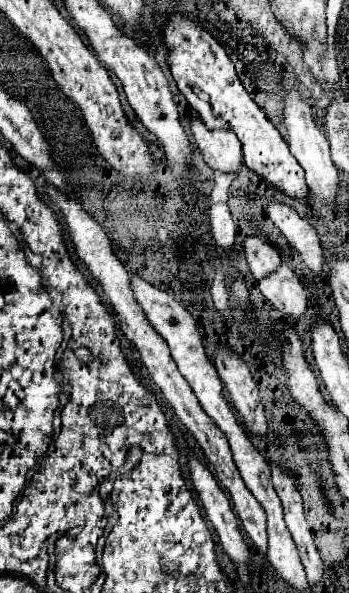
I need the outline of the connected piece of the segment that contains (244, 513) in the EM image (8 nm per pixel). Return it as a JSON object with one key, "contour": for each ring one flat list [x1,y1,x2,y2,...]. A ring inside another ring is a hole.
{"contour":[[49,183,45,185,47,187,47,193,49,197,53,197,55,205,61,209,63,217,65,217,65,223,67,223,67,229,69,229,69,235,71,235,71,241,73,241,73,247,77,251,77,255,83,259,83,263,87,265,87,269,91,271,91,275,101,283,107,299,111,301,111,307,115,309,117,313,117,319,119,319,119,325,121,325,121,331,127,335,129,341,135,343,137,351,141,353,141,361,143,365,147,367,147,371,151,373,153,381,159,385,159,389,163,391,165,399,171,403,171,407,175,409,177,417,183,421,183,425,193,433,193,437,197,439,197,443,201,445,203,453,207,455,209,463,215,467,215,473,221,481,221,485,231,493,231,499,233,499,233,505,235,505,235,511,243,523,243,529,247,531,247,535,251,537,253,545,257,547,257,551,261,553,267,553,267,521,265,521,265,513,263,513,263,507,255,501,255,497,251,497,249,489,243,485,243,479,239,477,239,471,235,467,235,461,233,461,233,455,231,455,231,449,227,445,227,437,223,437,223,433,217,429,217,425,207,417,207,413,201,409,197,397,193,395,191,387,187,385,187,381,183,379,183,375,179,373,175,361,171,359,169,355,169,349,167,349,167,343,163,341,163,337,159,337,155,333,155,329,151,329,151,323,147,321,147,317,143,317,143,309,139,309,139,303,135,301,135,297,131,297,131,281,127,277,127,271,125,267,117,261,113,249,111,249,111,243,107,239,107,235,103,233,103,229,97,225,97,221,87,215,87,211,67,199,63,193,59,193,57,189,53,189]]}

